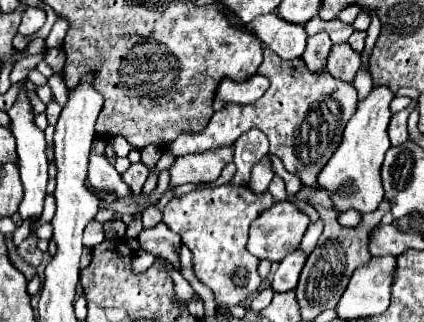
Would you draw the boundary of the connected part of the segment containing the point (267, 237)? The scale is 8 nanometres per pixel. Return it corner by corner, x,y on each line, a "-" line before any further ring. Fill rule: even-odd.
280,201
262,211
256,221
250,225
250,237
248,237
248,251
258,257
258,259
270,259
270,261
282,261
288,253
296,251
302,235
306,233
310,225
310,217
302,213
294,203
290,201

